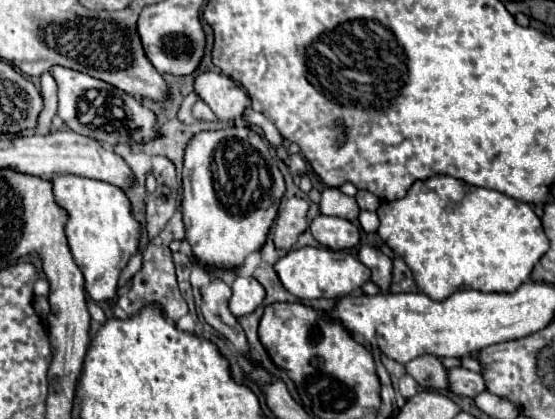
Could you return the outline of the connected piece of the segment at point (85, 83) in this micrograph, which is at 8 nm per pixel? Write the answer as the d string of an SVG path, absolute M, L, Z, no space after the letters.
M53 67L51 75L55 77L59 85L59 117L65 121L69 129L81 135L95 137L93 131L87 125L79 123L79 113L77 113L77 101L89 91L89 89L111 89L109 83L95 79L91 75L67 69L67 67Z

